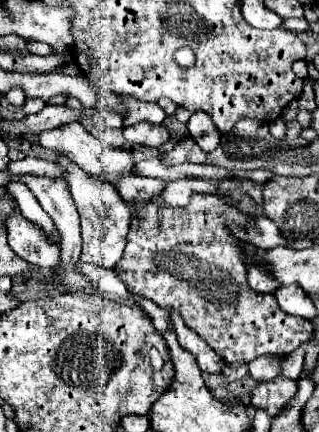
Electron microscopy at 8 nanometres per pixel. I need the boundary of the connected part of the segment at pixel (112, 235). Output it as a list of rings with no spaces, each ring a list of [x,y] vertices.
[[[60,155],[58,165],[64,167],[62,179],[68,185],[68,191],[78,207],[80,219],[82,219],[82,263],[94,263],[100,267],[114,267],[118,259],[124,253],[126,235],[130,231],[130,207],[124,205],[122,197],[118,197],[118,191],[110,183],[102,183],[82,171],[78,165],[74,165],[68,157]]]

